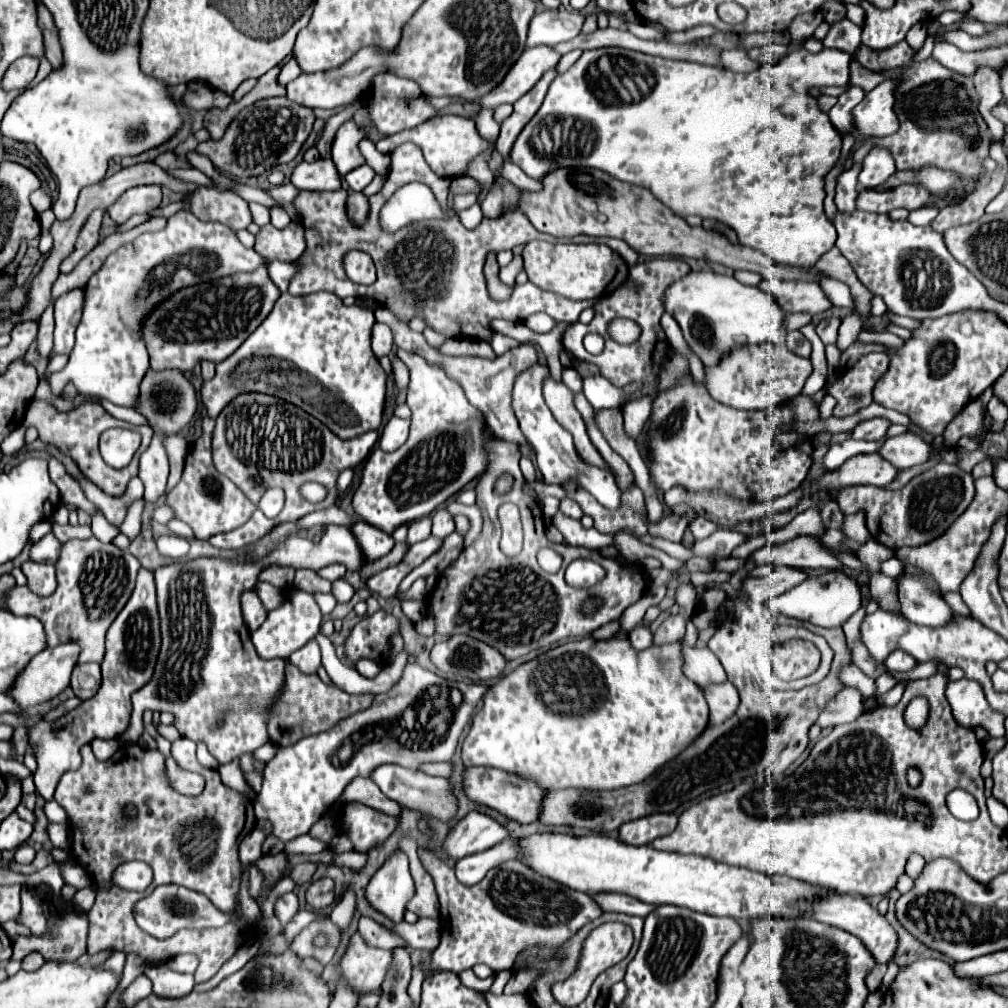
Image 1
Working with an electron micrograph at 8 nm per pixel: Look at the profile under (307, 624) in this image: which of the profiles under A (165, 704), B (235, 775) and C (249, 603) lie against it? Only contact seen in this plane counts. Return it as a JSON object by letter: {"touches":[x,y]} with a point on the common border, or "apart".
{"A":{"touches":[259,655]},"B":"apart","C":{"touches":[262,623]}}

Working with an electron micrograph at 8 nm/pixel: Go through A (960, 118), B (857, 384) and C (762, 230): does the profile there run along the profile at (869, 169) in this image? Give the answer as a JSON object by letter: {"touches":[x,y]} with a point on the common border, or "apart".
{"A":{"touches":[889,153]},"B":"apart","C":"apart"}

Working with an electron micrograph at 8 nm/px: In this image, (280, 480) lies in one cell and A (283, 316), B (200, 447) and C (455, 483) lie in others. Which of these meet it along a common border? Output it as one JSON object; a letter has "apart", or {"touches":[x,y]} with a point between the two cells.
{"A":{"touches":[298,408]},"B":{"touches":[222,473]},"C":{"touches":[369,454]}}

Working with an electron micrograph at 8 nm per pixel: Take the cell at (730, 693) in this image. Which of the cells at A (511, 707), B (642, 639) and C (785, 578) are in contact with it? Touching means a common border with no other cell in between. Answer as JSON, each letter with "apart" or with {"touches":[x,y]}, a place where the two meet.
{"A":{"touches":[707,704]},"B":"apart","C":"apart"}

